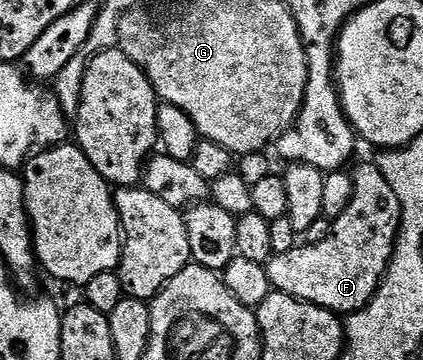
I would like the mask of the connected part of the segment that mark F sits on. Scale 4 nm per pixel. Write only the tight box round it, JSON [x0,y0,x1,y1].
[266,162,400,314]

